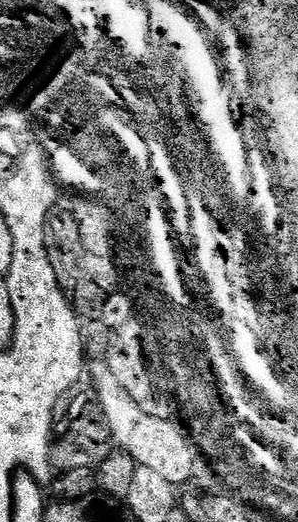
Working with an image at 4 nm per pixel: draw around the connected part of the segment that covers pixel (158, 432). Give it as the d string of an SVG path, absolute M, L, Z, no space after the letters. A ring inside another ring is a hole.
M98 361L98 364L92 367L89 368L88 375L89 378L90 375L94 378L92 390L98 404L104 409L111 440L121 450L127 451L138 466L161 473L164 481L175 485L188 482L197 473L198 463L200 464L200 452L193 442L171 420L144 413L144 409L140 409L140 405L136 405L136 401L132 401L128 392L116 382L112 369L108 369L105 361Z

